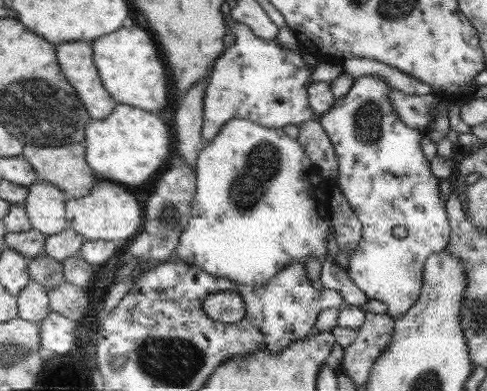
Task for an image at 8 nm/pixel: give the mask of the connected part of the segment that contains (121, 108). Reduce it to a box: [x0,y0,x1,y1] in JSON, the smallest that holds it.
[83,102,173,184]

